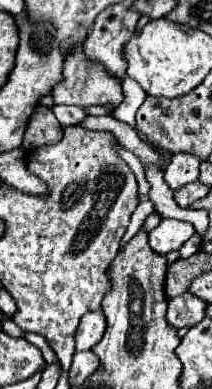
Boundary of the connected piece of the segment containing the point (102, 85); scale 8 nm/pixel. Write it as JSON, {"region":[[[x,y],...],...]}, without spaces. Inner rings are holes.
{"region":[[[73,48],[65,60],[65,80],[55,86],[53,98],[55,104],[69,104],[79,108],[105,106],[113,112],[123,102],[123,88],[121,88],[121,80],[113,78],[103,64],[89,62],[89,58],[83,54],[83,48]]]}

